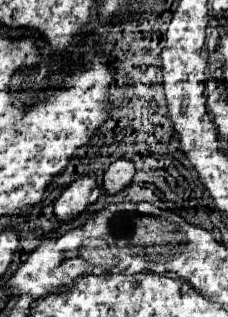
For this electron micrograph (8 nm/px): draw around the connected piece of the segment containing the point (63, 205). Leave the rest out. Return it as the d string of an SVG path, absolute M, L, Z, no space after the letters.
M83 176L63 190L63 194L55 202L53 212L59 222L69 222L77 218L81 212L85 212L93 202L97 202L99 196L101 188L97 186L97 182L89 176Z

